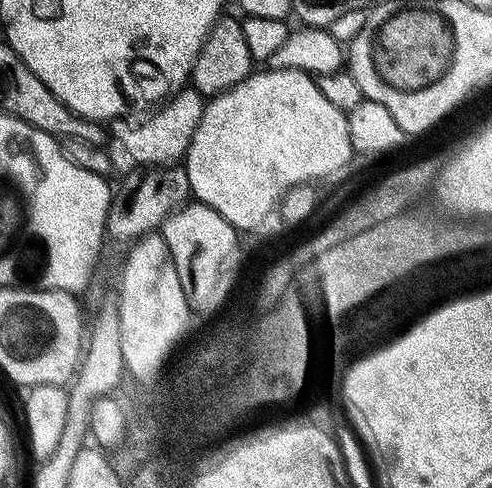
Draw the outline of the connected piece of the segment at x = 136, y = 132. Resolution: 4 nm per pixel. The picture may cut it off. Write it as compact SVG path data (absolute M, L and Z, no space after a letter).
M183 87L165 103L147 112L150 113L147 117L142 117L139 121L130 121L129 116L115 117L109 122L108 129L113 140L115 137L122 144L123 151L132 160L139 161L139 166L165 167L185 158L192 143L192 135L196 135L196 127L200 127L200 117L204 115L205 106L203 94L193 87Z

